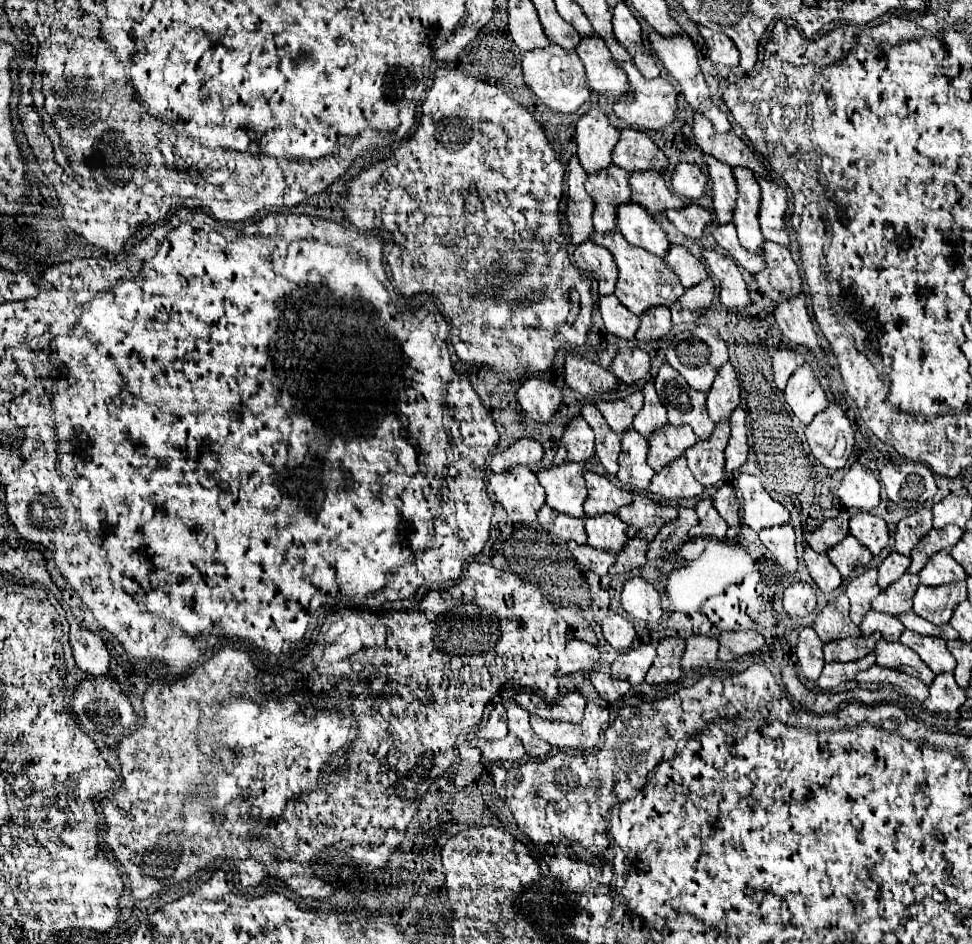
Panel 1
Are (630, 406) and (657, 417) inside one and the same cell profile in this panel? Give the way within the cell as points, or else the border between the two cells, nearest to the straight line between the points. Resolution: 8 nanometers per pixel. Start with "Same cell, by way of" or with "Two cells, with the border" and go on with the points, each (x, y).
Two cells, with the border (633, 428), (633, 421), (636, 419), (636, 416), (639, 414), (639, 411), (641, 411), (644, 405), (644, 395), (642, 392)

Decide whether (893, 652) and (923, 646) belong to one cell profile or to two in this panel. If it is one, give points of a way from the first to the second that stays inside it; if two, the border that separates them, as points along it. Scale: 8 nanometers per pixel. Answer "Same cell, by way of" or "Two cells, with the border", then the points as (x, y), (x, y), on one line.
Two cells, with the border (899, 642), (905, 645), (905, 647), (912, 649), (918, 655), (918, 658), (921, 658), (922, 662), (936, 674)

